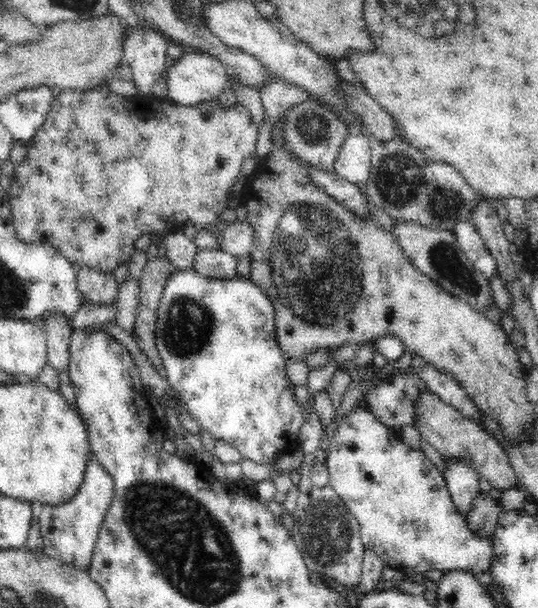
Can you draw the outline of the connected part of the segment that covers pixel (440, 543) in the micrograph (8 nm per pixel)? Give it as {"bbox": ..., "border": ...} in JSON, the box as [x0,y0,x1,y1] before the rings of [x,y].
{"bbox":[326,408,494,573],"border":[[[356,408],[343,417],[329,444],[326,463],[329,485],[357,518],[363,546],[376,552],[385,565],[403,573],[489,570],[494,557],[493,532],[486,534],[469,528],[468,516],[458,512],[454,506],[443,473],[421,449],[415,450],[406,445],[400,431],[382,424],[370,411]]]}

